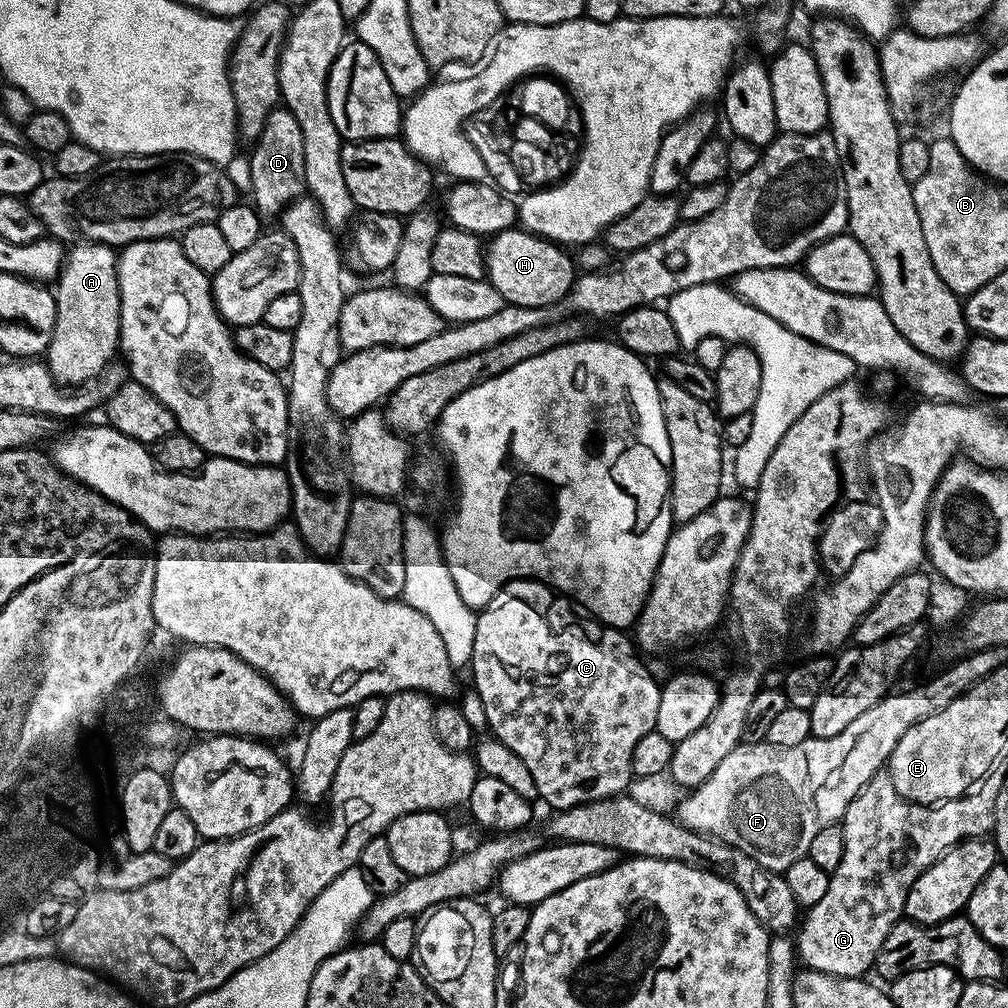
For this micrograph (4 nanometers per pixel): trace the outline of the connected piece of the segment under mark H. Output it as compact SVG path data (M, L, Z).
M516 226L507 228L506 231L498 233L487 241L486 279L494 286L494 290L498 290L498 294L502 294L505 304L527 308L548 308L556 304L572 289L572 284L578 275L578 268L573 257L571 255L568 257L564 252L567 251L561 245L546 240L534 232L521 230Z

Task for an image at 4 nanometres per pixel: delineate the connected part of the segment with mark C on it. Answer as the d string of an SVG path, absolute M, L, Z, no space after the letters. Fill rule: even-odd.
M514 580L510 584L505 584L503 588L500 589L500 593L493 600L488 603L487 608L483 609L477 615L476 618L476 633L474 634L474 654L472 655L472 662L470 665L470 673L472 672L472 680L474 683L474 691L480 695L482 698L482 706L486 710L486 718L488 719L488 726L491 735L495 739L501 740L506 746L510 746L510 750L514 750L514 754L518 754L518 758L522 758L522 763L525 764L526 770L530 770L531 776L534 778L534 786L538 786L538 797L541 801L545 800L546 803L552 807L552 810L563 810L565 808L573 808L579 804L589 804L595 800L605 800L611 796L621 795L625 791L624 788L628 783L634 780L632 775L632 751L634 746L638 746L638 741L641 738L646 738L646 734L656 731L656 723L658 722L658 702L660 701L660 690L661 685L656 684L654 677L648 673L648 668L643 664L642 661L636 657L636 652L638 653L637 645L634 643L633 637L631 635L625 634L621 629L609 628L606 624L601 624L599 620L595 618L587 618L588 620L579 620L574 613L568 612L568 608L564 604L551 604L548 600L540 600L535 604L534 601L528 600L524 601L524 588L526 588L525 581Z

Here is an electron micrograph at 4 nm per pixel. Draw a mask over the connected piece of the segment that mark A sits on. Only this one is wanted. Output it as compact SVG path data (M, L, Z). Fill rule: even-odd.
M80 242L67 249L60 275L54 281L56 317L54 334L50 338L46 353L50 374L62 386L83 386L95 381L117 355L120 346L120 295L116 257L117 253L106 244Z

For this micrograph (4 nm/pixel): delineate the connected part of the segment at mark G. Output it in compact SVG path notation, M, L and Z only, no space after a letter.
M881 770L874 774L874 778L870 778L870 782L866 782L866 786L862 786L860 793L854 798L854 802L850 802L850 806L844 811L843 826L846 834L846 850L842 850L842 862L838 862L838 866L831 872L826 886L826 894L816 903L813 908L807 909L808 916L799 921L798 931L794 936L794 952L798 957L799 963L804 968L813 968L815 972L825 972L831 976L858 976L863 977L865 974L873 971L876 963L876 955L878 950L882 950L882 942L886 942L886 934L890 934L892 926L899 922L904 916L904 903L908 897L910 886L914 886L914 882L926 871L932 864L937 864L940 859L947 854L951 848L957 844L963 844L966 840L974 840L984 838L995 829L996 826L996 807L998 806L998 794L1006 787L1006 780L1000 773L1000 770L993 770L975 785L967 794L954 798L953 800L942 800L935 806L926 804L911 804L906 798L902 798L902 794L898 794L898 790L894 790L894 782L890 778L887 770Z

